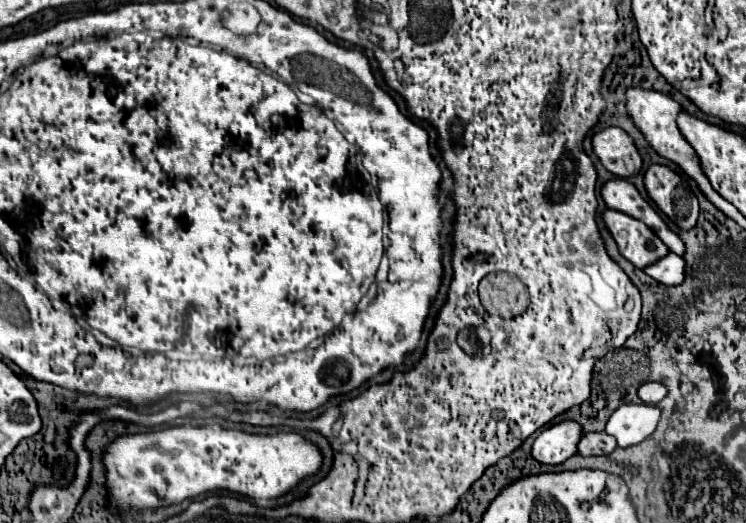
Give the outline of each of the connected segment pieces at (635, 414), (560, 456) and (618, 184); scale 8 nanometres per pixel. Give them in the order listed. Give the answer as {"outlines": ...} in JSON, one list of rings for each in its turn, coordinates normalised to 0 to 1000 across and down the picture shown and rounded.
{"outlines":[[[[836,772],[815,803],[812,826],[820,830],[828,853],[850,853],[863,845],[879,822],[887,784],[874,772]]],[[[753,803],[727,822],[727,830],[716,841],[713,872],[729,887],[753,887],[759,876],[772,868],[777,837],[780,815],[769,803]]],[[[836,340],[815,344],[807,359],[807,379],[815,398],[823,398],[855,421],[863,421],[866,432],[871,432],[887,455],[887,463],[895,467],[901,482],[917,489],[920,467],[912,455],[912,447],[895,432],[895,424],[882,409],[882,402],[866,379],[861,379],[861,371],[853,363],[850,352],[845,352]]]]}

